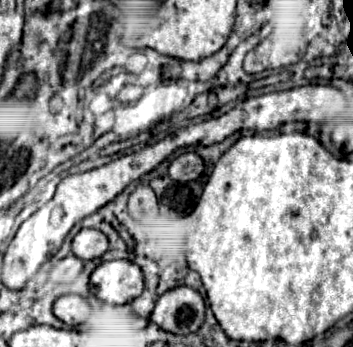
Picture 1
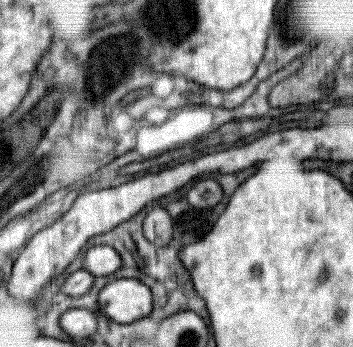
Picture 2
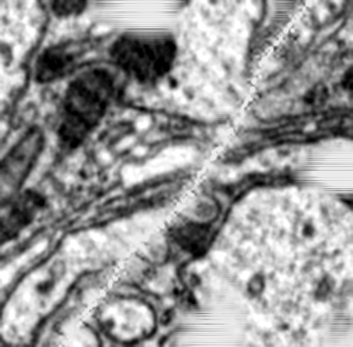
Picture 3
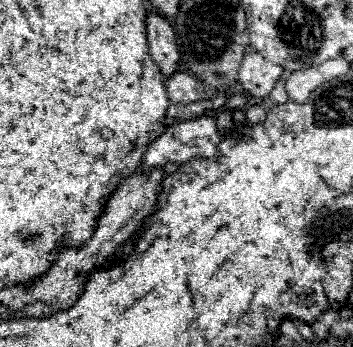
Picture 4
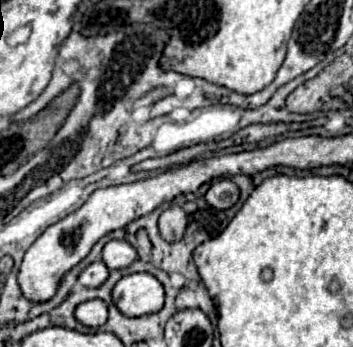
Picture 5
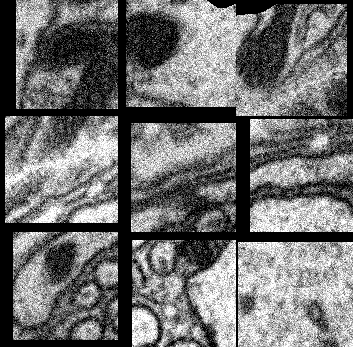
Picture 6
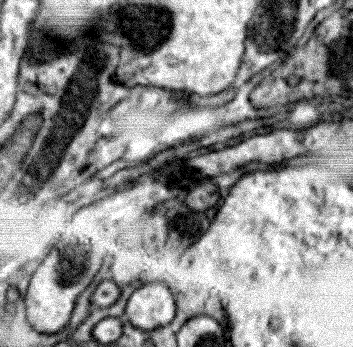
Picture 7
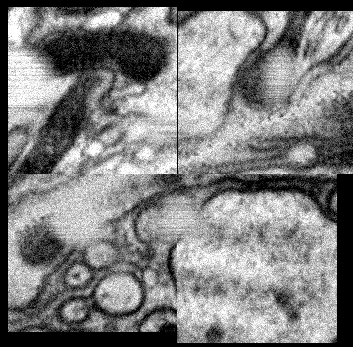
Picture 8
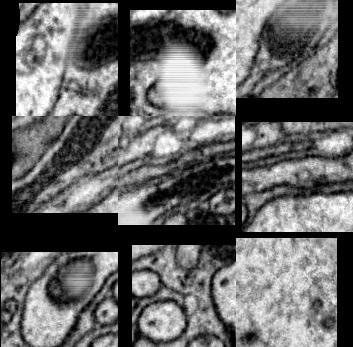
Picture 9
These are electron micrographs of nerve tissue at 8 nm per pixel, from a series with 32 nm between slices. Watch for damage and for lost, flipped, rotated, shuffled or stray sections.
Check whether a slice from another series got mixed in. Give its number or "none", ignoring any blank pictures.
4

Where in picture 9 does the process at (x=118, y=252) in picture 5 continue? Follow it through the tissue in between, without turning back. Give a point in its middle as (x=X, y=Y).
(x=143, y=284)

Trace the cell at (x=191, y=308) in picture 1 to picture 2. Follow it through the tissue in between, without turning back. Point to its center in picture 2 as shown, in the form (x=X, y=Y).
(x=182, y=335)

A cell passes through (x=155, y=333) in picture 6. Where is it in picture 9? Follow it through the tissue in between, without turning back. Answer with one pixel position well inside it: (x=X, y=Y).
(x=164, y=321)

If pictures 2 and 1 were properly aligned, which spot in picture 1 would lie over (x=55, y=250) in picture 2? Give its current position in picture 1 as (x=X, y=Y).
(x=44, y=238)

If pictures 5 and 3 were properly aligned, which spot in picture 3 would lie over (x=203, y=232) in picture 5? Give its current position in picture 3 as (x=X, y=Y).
(x=188, y=250)

